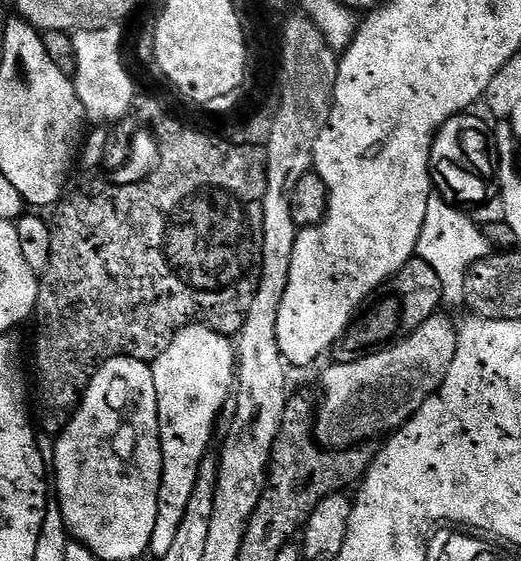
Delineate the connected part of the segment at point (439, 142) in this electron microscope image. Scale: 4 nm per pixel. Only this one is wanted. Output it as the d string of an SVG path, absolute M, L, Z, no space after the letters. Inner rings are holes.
M469 116L448 118L445 121L443 132L434 137L433 145L429 147L429 168L438 195L457 204L477 204L490 197L491 191L485 187L485 182L492 183L496 179L497 167L494 155L489 155L484 144L477 139L481 134L480 120L465 117ZM453 186L461 186L461 190Z

